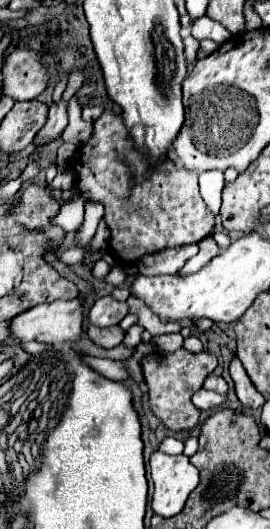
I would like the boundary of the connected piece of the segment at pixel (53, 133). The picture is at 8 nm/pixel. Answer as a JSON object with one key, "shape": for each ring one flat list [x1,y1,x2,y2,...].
{"shape":[[65,102,53,104,49,108,49,116,47,116,45,126,39,130,37,138,33,138,33,146,41,148,47,142,57,140,61,136,61,132,65,130,65,126,67,126,67,106,65,106]]}

